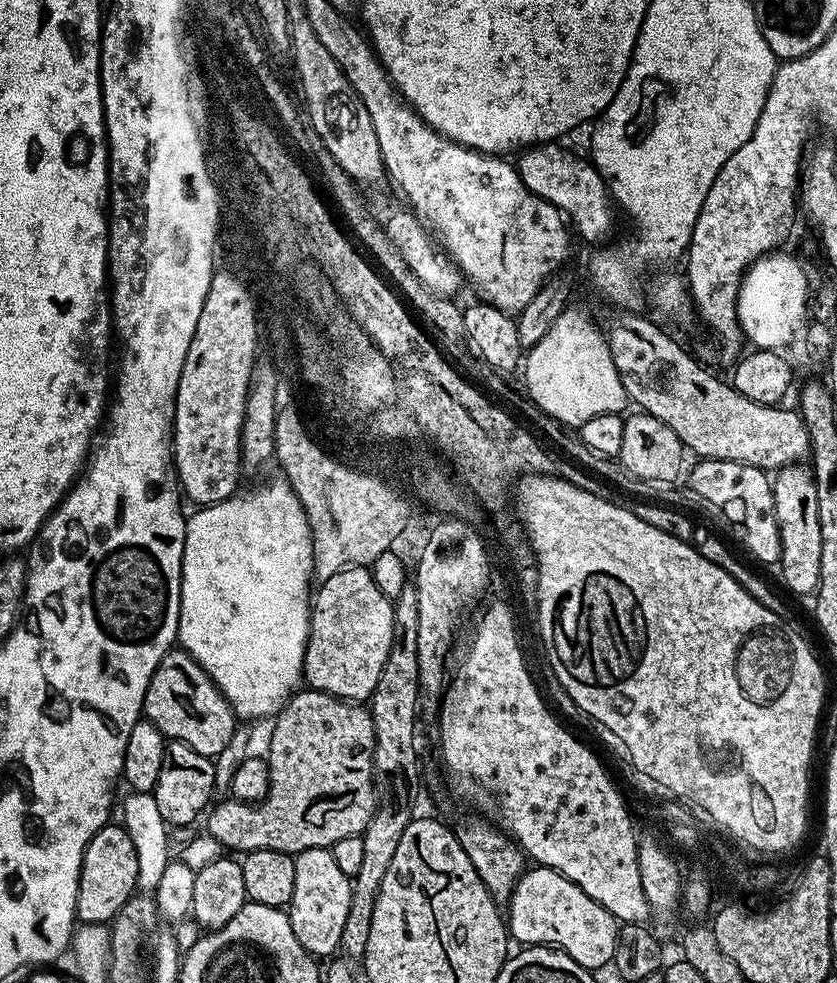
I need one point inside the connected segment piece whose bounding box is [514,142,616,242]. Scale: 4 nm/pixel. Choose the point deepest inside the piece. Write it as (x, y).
(575, 188)

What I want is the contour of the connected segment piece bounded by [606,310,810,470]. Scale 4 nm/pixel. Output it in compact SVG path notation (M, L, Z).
M620 310L609 322L606 335L608 349L614 358L614 366L622 378L622 386L629 401L639 411L648 412L654 418L666 422L674 434L683 442L693 457L705 460L733 460L765 470L779 470L788 464L799 464L809 455L807 426L799 411L792 412L785 406L759 404L746 398L727 379L719 380L712 372L707 372L674 337L663 332L652 320L636 316L635 311Z

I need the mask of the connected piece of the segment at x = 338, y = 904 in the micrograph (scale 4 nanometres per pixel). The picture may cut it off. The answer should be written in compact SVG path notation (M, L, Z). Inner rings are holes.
M307 848L305 852L295 853L294 859L294 894L286 908L288 921L307 952L316 958L331 957L331 952L339 949L342 925L346 923L346 914L350 911L352 881L338 870L331 848Z

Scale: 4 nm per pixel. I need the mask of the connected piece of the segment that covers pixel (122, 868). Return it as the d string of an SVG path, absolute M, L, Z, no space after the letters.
M109 822L104 825L90 842L84 851L82 858L82 870L78 882L78 898L76 899L76 919L80 924L108 924L115 920L116 915L126 906L126 902L132 899L140 883L140 859L136 853L134 842L130 842L128 831L119 823Z

